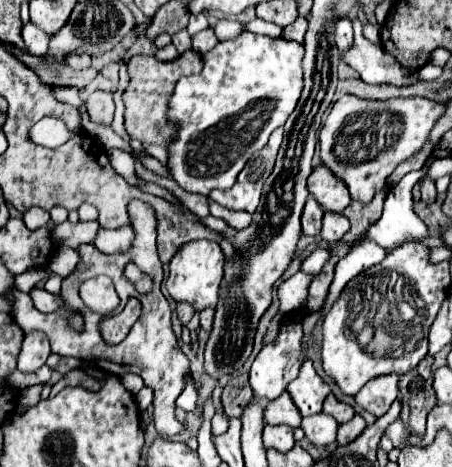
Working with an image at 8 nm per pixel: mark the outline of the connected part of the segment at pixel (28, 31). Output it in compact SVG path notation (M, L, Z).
M27 22L23 26L23 40L27 46L27 52L33 56L47 56L47 48L49 48L49 34L45 34L43 30L39 30L33 22Z

